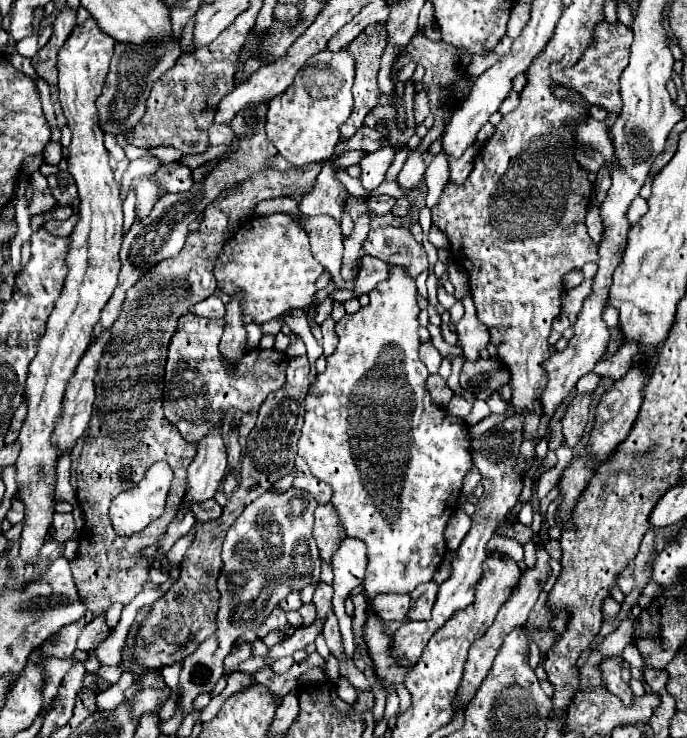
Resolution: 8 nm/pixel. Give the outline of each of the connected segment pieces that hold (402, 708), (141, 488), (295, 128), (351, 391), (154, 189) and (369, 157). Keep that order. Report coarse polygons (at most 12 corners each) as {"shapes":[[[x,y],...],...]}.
{"shapes":[[[396,684],[400,699],[398,715],[411,704],[411,696],[404,684]],[[150,466],[110,506],[116,534],[136,534],[164,512],[172,468]],[[314,54],[272,98],[268,140],[330,158],[354,108],[354,58]],[[402,266],[336,324],[298,456],[368,600],[446,558],[470,430]],[[148,178],[136,184],[136,220],[144,220],[162,190]],[[384,146],[366,152],[358,164],[368,192],[382,184],[394,150]]]}

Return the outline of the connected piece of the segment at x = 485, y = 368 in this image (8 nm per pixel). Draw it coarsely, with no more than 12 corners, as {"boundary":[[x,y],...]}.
{"boundary":[[498,356],[466,360],[460,386],[498,390],[510,370]]}

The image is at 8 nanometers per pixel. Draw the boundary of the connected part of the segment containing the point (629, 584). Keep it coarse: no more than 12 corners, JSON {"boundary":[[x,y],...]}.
{"boundary":[[626,568],[618,574],[616,584],[624,594],[634,588],[632,570]]}

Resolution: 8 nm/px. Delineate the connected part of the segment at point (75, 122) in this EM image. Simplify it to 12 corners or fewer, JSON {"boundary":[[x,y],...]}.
{"boundary":[[88,18],[58,58],[80,196],[68,276],[26,380],[20,556],[54,514],[64,390],[120,272],[122,206],[96,100],[116,42]]}

